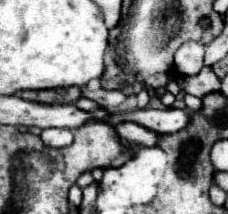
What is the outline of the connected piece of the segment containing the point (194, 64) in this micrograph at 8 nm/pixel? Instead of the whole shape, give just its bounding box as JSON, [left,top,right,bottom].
[175,41,205,75]

